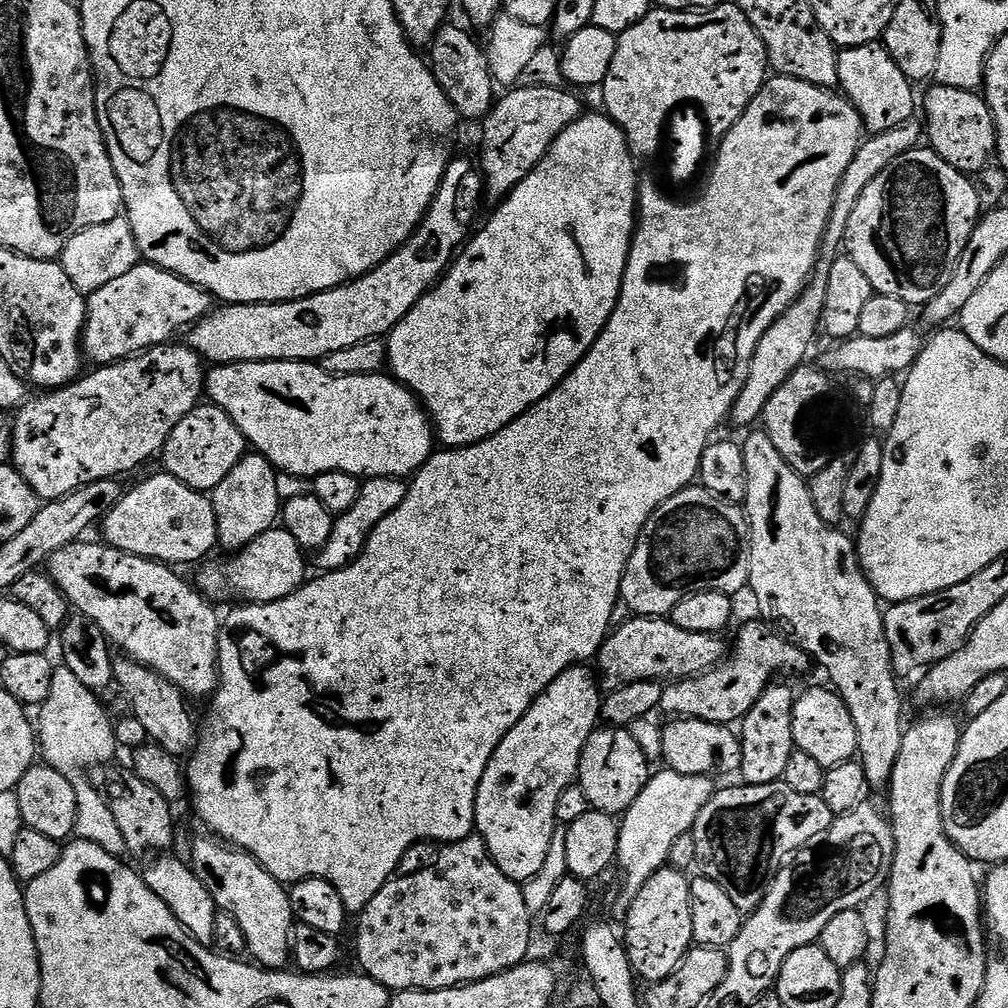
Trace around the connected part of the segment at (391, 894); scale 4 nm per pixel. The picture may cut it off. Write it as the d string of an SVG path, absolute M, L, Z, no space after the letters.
M473 834L439 851L440 857L429 868L389 880L358 913L356 956L360 959L359 967L363 975L374 978L389 990L433 992L457 988L459 984L473 984L510 970L529 959L534 916L526 910L524 889L498 870L482 837Z

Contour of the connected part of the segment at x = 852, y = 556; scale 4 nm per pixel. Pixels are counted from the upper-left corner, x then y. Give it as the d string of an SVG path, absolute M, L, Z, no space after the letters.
M752 430L745 436L748 437L742 440L742 447L746 458L746 498L742 507L748 518L748 588L761 612L757 613L765 621L783 629L791 643L798 645L828 671L831 687L839 692L850 710L850 718L854 718L854 730L858 730L858 759L866 770L868 787L883 789L892 778L898 750L902 750L906 719L890 646L884 641L882 601L864 577L853 537L818 518L814 498L810 498L808 480L797 474L786 458L778 454L774 442L770 442L763 430Z

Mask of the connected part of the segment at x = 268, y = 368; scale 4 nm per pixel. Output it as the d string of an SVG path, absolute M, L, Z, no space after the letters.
M247 360L241 364L209 367L206 396L230 417L238 430L242 430L245 441L264 456L277 473L307 478L327 472L345 472L361 478L408 478L431 458L434 451L434 425L428 413L411 390L388 374L331 376L316 362Z

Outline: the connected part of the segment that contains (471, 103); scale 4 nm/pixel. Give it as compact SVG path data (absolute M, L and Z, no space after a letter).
M453 22L445 23L439 28L436 37L432 39L430 45L430 67L438 86L450 98L450 102L455 106L457 113L468 120L483 121L485 116L491 111L494 101L497 99L497 85L492 78L492 71L488 65L488 53L483 47L476 45L476 40L471 36L473 33L467 27L459 28Z

